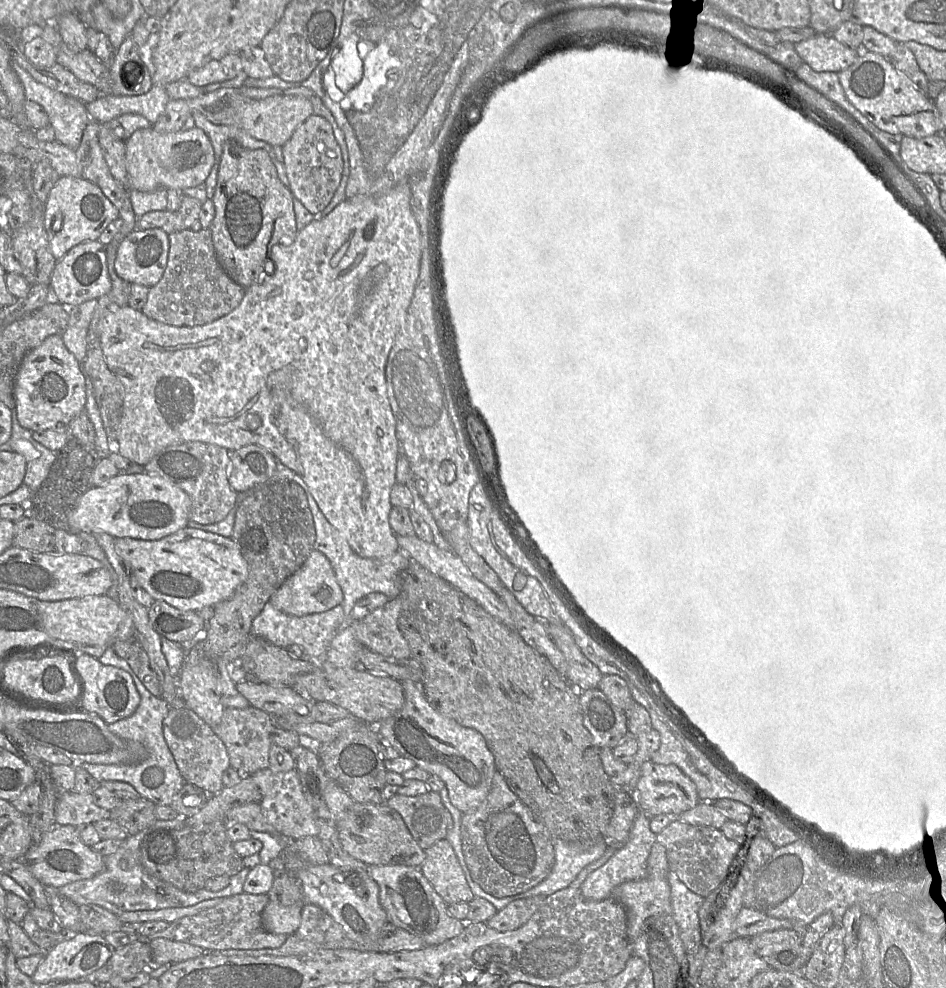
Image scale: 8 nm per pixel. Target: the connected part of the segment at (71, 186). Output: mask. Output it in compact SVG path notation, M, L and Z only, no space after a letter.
M59 177L44 204L44 227L52 255L58 261L74 246L98 240L105 228L118 218L117 208L96 184L84 178Z

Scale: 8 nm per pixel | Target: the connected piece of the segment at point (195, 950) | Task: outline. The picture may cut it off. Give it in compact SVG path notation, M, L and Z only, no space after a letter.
M158 938L150 942L151 948L151 959L154 965L164 965L164 964L174 964L189 959L194 959L202 955L206 955L209 951L215 950L205 950L199 946L194 946L188 943L173 941L166 938Z

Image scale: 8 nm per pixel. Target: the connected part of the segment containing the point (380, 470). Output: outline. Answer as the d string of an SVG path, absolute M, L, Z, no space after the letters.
M400 183L383 193L376 195L356 195L351 198L346 198L343 202L339 203L328 215L315 218L302 230L298 231L297 236L292 244L275 244L269 253L269 259L271 262L268 262L268 273L266 271L265 265L265 269L258 282L245 288L245 295L239 306L229 314L222 316L210 323L193 327L172 326L150 319L145 316L141 310L135 310L130 306L119 307L117 309L111 310L100 323L100 341L104 359L109 370L119 379L125 390L122 417L116 437L118 442L118 453L121 456L127 458L131 463L137 463L144 466L164 448L170 445L176 445L184 442L198 441L217 445L229 451L237 450L250 444L260 445L272 453L279 463L291 469L303 479L322 514L325 516L327 521L344 536L345 540L348 542L349 546L355 554L361 558L383 559L399 551L400 548L396 539L397 535L393 532L389 524L389 514L391 508L393 507L390 503L390 492L393 485L396 483L396 463L399 455L399 442L396 437L396 421L392 413L387 395L385 367L395 338L404 326L407 310L410 305L420 271L420 261L422 254L421 232L411 210L410 198L411 188L407 183Z

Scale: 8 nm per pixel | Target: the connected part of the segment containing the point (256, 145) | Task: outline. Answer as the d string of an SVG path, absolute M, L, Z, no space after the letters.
M194 112L192 117L195 120L195 126L202 129L209 137L214 148L214 164L220 164L223 144L225 141L232 139L237 141L240 145L248 149L264 149L269 154L272 163L274 164L277 176L286 187L289 181L286 175L285 166L283 162L276 159L273 146L265 141L258 140L249 135L245 130L228 125L215 125L210 122L202 113Z

